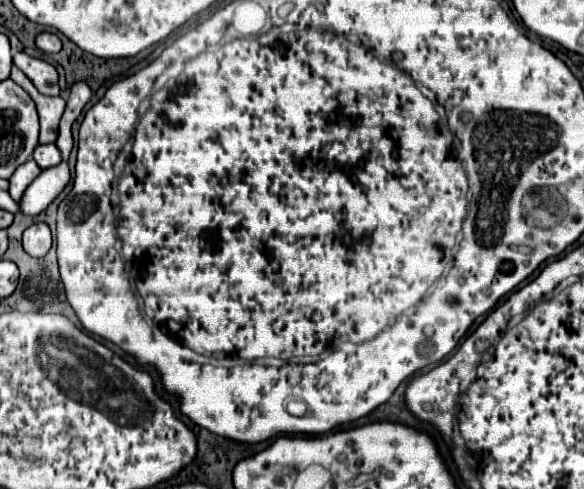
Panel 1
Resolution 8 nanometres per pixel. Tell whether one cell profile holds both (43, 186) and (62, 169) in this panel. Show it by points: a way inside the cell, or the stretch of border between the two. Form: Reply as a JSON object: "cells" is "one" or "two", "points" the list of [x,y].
{"cells":"one","points":[[50,174]]}

